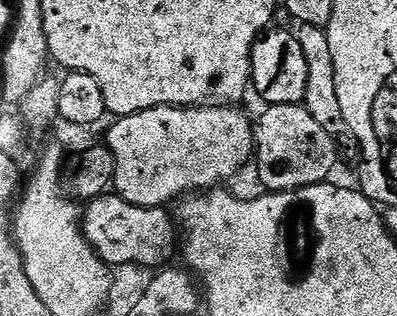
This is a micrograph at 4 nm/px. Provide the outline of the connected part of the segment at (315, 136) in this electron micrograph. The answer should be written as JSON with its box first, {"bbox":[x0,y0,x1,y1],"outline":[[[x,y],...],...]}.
{"bbox":[253,104,339,193],"outline":[[[304,104],[299,105],[271,105],[264,110],[261,118],[256,118],[253,126],[253,144],[255,146],[255,165],[257,161],[257,177],[265,184],[264,188],[270,193],[295,191],[303,187],[311,187],[325,183],[331,167],[339,160],[337,153],[338,142],[305,110]]]}

